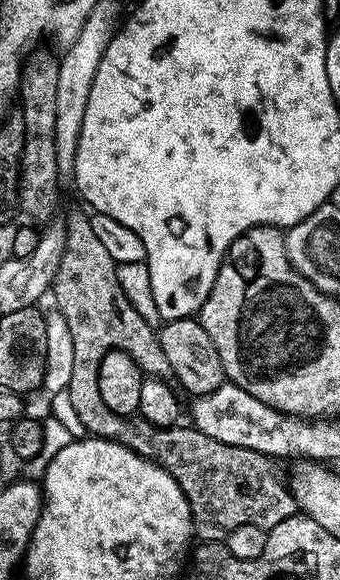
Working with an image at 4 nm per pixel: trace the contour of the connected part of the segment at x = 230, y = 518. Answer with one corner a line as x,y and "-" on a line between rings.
73,213
63,225
65,250
51,286
52,296
57,296
56,308
67,319
71,339
75,343
75,364
71,370
68,392
71,403
79,414
86,434
119,443
141,457
153,461
179,483
191,507
194,534
202,542
220,542
235,527
254,525
266,531
273,529
283,519
298,512
292,488
281,482
273,470
274,462
259,451
219,443
197,429
178,423
159,429
140,415
124,417
115,415
99,395
97,368
110,349
121,349
140,367
144,376
172,380
173,372
163,347
157,342
158,330
123,295
117,278
118,263
103,248
91,231
86,214

